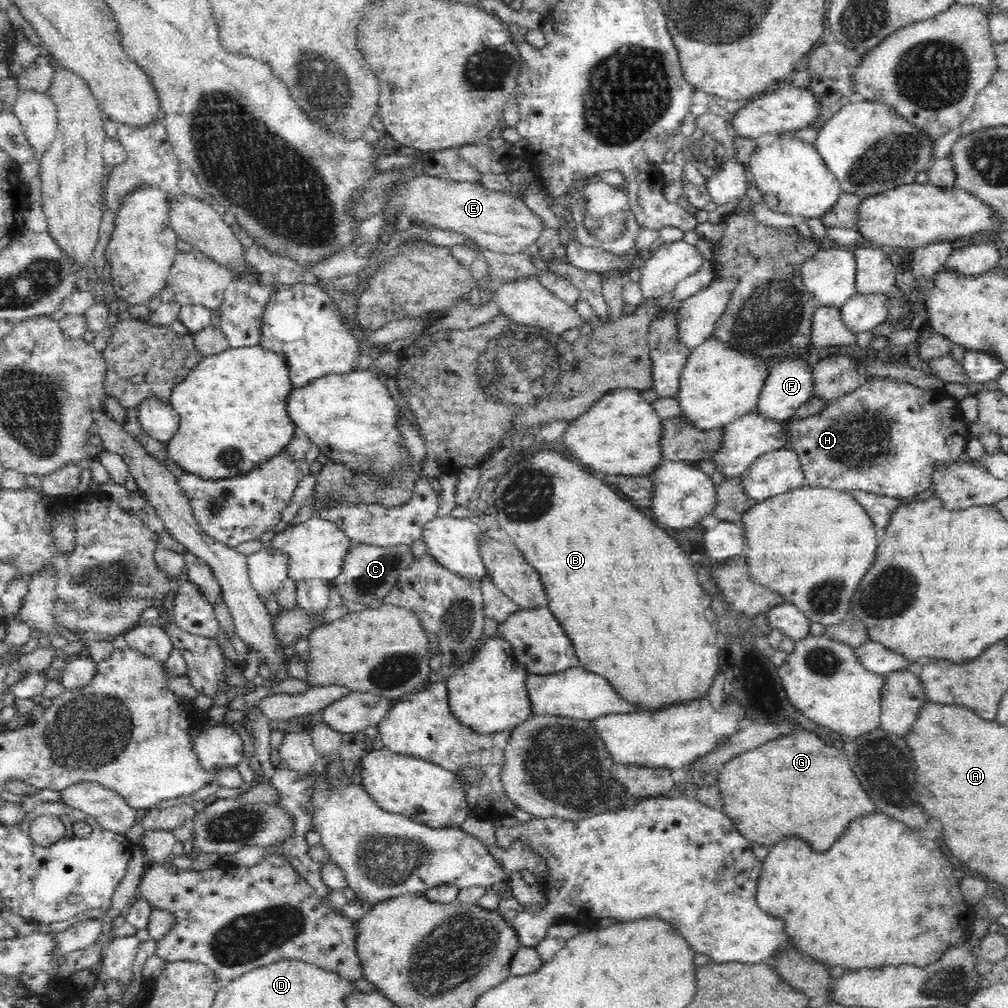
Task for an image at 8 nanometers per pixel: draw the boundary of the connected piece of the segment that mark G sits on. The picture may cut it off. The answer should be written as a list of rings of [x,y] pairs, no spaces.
[[[800,730],[800,732],[792,732],[792,734],[784,734],[776,740],[770,740],[758,748],[752,748],[752,750],[740,751],[740,754],[736,753],[732,758],[726,759],[719,766],[718,781],[721,799],[721,808],[730,817],[733,827],[740,834],[743,834],[750,842],[756,841],[758,843],[770,845],[772,842],[778,842],[780,838],[788,836],[788,834],[800,834],[804,838],[808,838],[812,842],[812,846],[816,846],[816,850],[828,850],[828,846],[844,832],[844,826],[848,824],[848,818],[856,818],[856,814],[864,814],[864,810],[874,810],[874,804],[872,800],[868,798],[868,794],[864,792],[864,788],[860,786],[860,782],[856,780],[852,768],[848,766],[848,758],[842,750],[830,746],[824,738],[820,738],[818,734],[814,734],[814,731]]]

